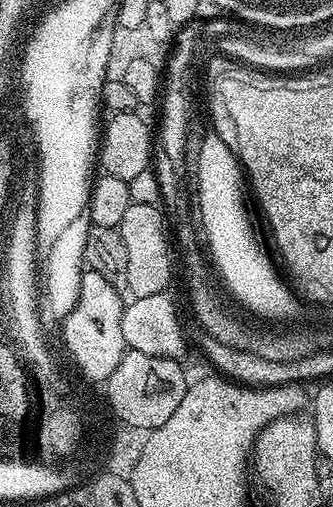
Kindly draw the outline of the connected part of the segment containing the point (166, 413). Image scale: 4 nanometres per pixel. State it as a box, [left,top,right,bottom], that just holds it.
[105,349,190,431]

